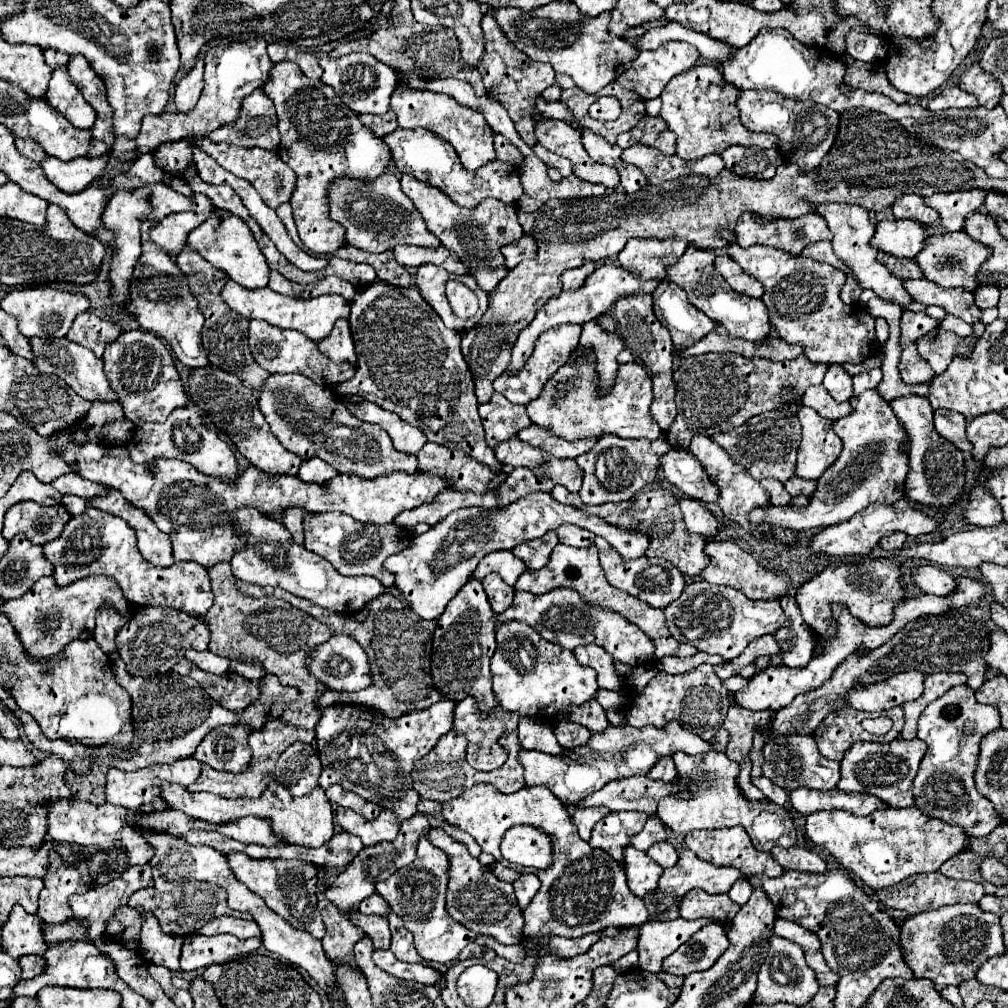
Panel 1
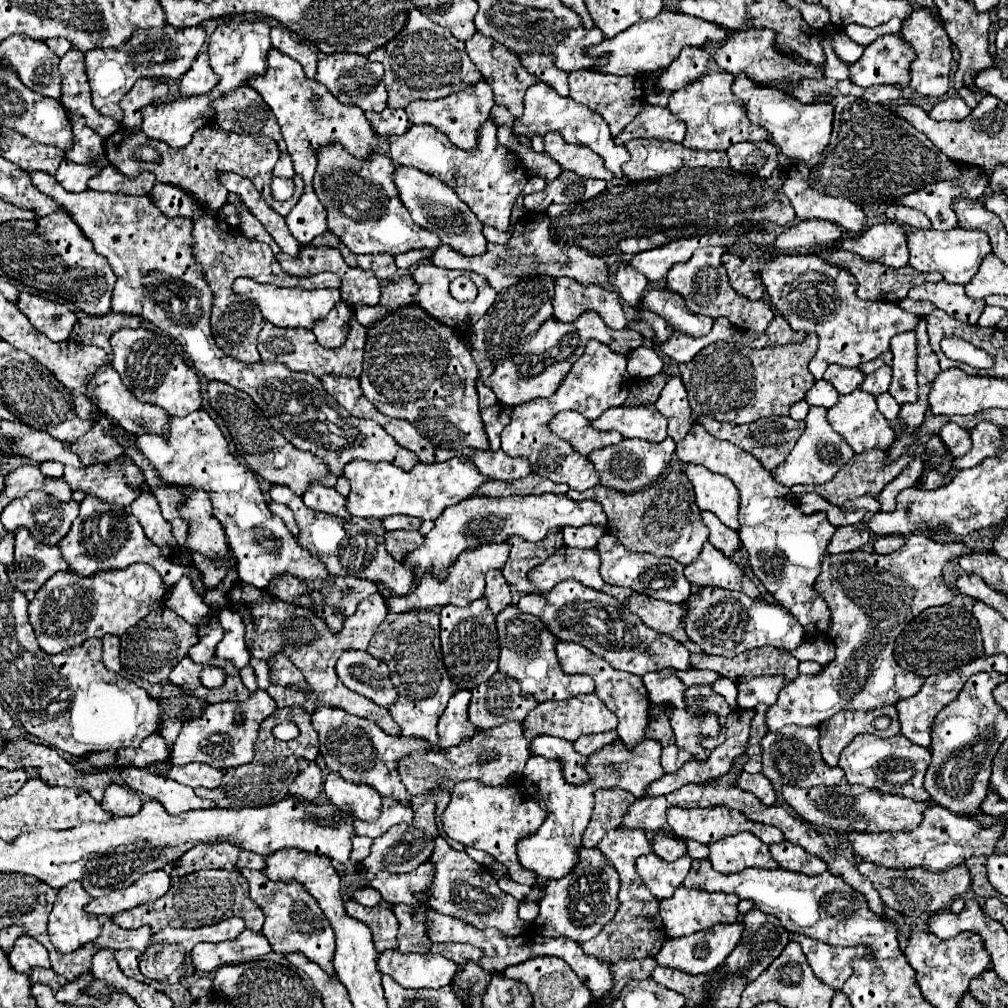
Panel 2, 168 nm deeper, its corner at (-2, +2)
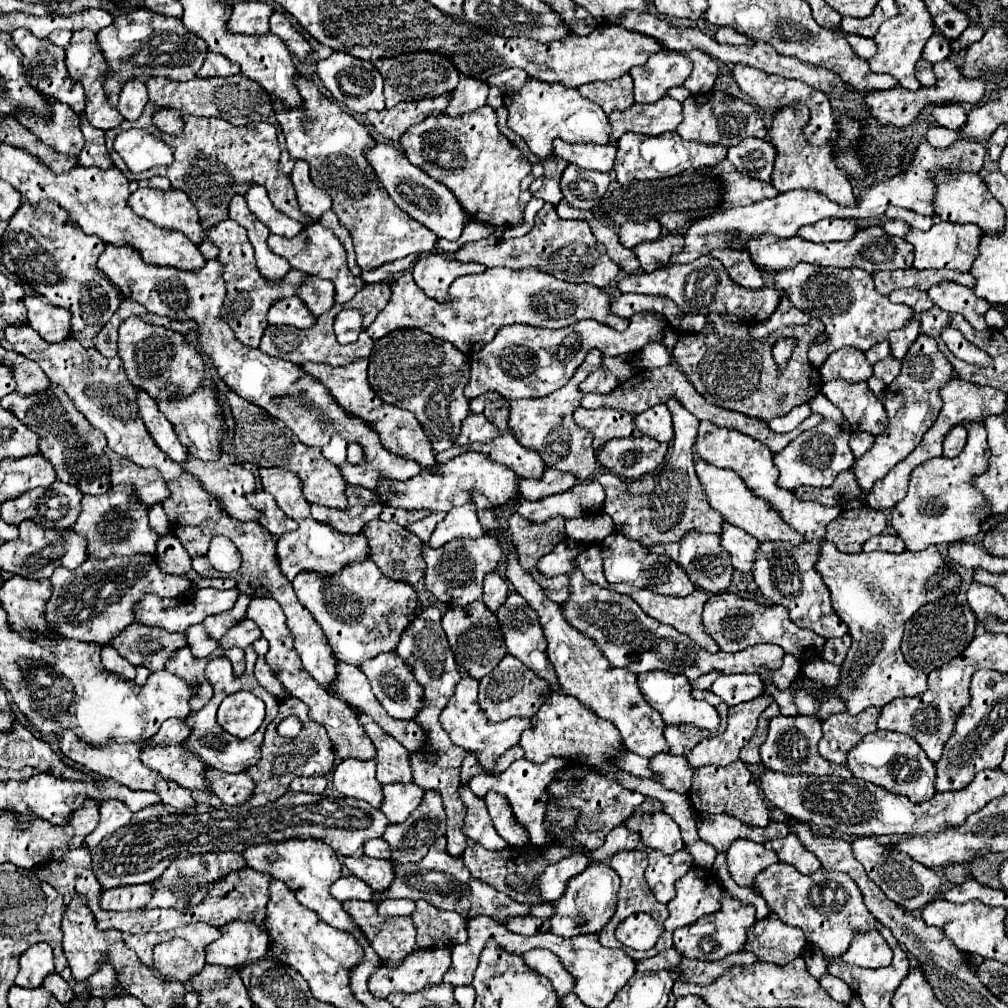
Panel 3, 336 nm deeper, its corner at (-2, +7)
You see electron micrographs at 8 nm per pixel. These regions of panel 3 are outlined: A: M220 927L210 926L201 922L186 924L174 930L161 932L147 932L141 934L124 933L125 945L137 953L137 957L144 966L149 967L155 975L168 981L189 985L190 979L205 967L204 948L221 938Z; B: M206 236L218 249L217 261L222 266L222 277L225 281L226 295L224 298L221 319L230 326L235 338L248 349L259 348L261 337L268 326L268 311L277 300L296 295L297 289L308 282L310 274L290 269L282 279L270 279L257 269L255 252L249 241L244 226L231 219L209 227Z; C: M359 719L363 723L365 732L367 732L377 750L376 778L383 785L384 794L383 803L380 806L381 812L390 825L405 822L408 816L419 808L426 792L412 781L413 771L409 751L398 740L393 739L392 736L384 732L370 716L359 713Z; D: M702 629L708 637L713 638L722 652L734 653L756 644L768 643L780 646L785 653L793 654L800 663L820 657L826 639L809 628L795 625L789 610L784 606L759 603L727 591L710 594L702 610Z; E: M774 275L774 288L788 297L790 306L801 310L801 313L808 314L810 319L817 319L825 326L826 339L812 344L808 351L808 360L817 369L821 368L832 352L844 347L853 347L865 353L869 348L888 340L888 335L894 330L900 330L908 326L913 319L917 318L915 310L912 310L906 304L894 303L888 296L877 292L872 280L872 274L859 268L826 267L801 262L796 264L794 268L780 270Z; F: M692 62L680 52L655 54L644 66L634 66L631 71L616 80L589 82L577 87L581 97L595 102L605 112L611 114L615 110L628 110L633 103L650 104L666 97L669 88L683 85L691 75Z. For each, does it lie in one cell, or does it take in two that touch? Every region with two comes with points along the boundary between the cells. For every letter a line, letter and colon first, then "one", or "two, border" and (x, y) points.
A: one
B: one
C: two, border (411, 781), (406, 783), (395, 781), (383, 785)
D: one
E: one
F: two, border (629, 73), (633, 81), (633, 98), (635, 101)

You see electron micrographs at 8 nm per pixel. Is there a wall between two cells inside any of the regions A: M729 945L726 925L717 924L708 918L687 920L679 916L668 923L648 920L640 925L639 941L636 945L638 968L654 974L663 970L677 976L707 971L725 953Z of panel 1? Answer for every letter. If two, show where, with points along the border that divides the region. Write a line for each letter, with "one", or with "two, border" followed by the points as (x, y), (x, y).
A: two, border (713, 921), (699, 928), (671, 952), (662, 961), (662, 969)

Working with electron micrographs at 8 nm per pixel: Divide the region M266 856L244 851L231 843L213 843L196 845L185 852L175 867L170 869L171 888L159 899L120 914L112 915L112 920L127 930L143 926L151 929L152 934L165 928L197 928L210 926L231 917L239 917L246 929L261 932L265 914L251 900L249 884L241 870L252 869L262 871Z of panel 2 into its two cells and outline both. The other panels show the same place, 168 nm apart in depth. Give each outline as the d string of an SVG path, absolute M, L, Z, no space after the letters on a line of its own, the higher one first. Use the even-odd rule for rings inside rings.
M231 843L201 844L185 852L169 874L175 880L203 869L262 871L265 863L266 856L241 850Z
M203 869L172 880L167 894L153 902L112 915L112 920L127 930L147 926L155 934L165 928L204 927L224 919L239 917L245 923L246 929L261 932L265 924L264 915L260 907L251 900L249 884L242 873L238 870Z

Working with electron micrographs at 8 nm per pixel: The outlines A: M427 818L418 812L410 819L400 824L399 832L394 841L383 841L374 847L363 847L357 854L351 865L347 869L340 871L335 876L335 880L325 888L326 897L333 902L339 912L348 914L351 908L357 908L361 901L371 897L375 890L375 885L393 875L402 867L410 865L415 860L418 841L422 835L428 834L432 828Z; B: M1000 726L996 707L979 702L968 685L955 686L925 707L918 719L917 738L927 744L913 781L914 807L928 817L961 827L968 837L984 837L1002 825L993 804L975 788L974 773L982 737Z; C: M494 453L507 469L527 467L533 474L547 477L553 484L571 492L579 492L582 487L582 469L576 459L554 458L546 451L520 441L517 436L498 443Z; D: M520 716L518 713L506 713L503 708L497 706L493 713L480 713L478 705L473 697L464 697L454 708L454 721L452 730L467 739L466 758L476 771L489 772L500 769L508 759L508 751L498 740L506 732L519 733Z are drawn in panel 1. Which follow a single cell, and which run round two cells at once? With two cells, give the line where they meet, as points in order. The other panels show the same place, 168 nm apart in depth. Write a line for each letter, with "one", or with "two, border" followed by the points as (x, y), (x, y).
A: one
B: one
C: one
D: one

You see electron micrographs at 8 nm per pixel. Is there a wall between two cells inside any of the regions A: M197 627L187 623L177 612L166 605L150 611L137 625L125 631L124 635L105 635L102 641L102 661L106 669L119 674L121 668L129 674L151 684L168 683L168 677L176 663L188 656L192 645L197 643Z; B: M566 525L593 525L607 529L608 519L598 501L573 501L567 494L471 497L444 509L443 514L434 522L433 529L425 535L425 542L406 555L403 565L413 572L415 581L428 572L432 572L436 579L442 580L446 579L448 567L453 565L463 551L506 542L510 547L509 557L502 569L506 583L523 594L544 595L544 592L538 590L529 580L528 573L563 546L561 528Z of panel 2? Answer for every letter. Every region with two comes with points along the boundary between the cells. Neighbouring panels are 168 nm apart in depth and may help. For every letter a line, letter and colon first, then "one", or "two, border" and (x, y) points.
A: two, border (120, 636), (119, 662), (122, 667)
B: two, border (560, 529), (553, 527), (545, 536), (535, 541), (515, 535), (511, 535), (505, 541)

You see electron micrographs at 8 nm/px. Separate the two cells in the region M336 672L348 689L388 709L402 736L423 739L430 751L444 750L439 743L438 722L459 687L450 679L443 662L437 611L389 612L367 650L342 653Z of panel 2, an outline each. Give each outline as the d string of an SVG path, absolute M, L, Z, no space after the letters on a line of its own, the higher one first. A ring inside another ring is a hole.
M413 610L399 614L389 612L370 639L367 651L390 668L391 681L396 685L399 695L397 703L388 707L388 711L401 728L402 736L423 739L430 751L444 750L439 743L438 722L449 699L459 687L450 679L443 662L440 614L430 610Z
M350 650L337 660L339 680L351 691L388 709L398 700L398 689L391 681L390 668L367 650Z

